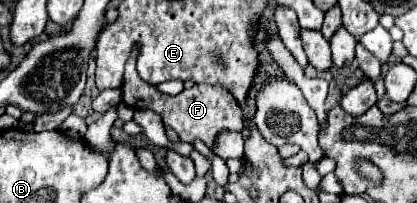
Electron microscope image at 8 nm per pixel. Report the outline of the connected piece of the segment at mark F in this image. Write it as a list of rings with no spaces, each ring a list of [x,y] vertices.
[[[140,46],[132,48],[132,54],[126,62],[126,72],[124,72],[124,84],[122,84],[122,98],[126,106],[132,106],[136,110],[140,108],[150,108],[156,114],[162,116],[162,122],[166,128],[172,128],[182,142],[194,142],[202,140],[206,146],[214,146],[216,138],[220,132],[230,130],[230,132],[242,132],[244,128],[244,112],[238,106],[238,102],[232,98],[232,94],[222,88],[222,86],[208,86],[208,84],[194,84],[192,88],[182,90],[178,96],[168,96],[162,94],[156,86],[144,82],[138,76],[136,70],[136,58],[140,54]]]

